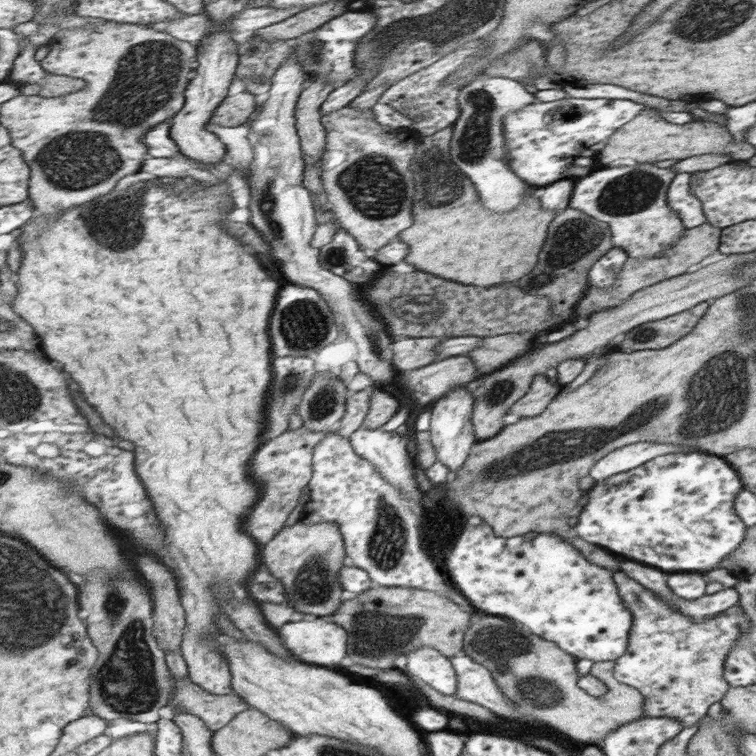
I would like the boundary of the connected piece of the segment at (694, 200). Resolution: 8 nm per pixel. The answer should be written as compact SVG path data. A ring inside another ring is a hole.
M691 173L676 174L668 189L668 206L678 214L686 229L702 226L707 214L698 195L691 190Z

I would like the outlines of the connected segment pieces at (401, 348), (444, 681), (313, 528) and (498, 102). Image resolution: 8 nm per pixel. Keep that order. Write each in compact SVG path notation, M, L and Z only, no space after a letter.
M401 336L393 342L395 370L398 373L411 371L438 361L434 347L444 338L410 338Z
M422 646L408 652L406 672L442 694L456 695L458 679L450 658L432 647Z
M299 520L284 528L262 550L263 562L274 572L276 578L284 582L288 598L296 610L328 618L328 614L334 613L343 604L344 588L340 572L343 570L344 560L347 560L347 544L336 522L311 524Z
M483 73L474 82L470 82L468 86L464 86L459 90L457 101L460 104L460 116L454 122L454 132L451 138L450 150L452 162L456 164L468 178L472 178L472 184L476 188L476 192L480 194L480 200L486 204L488 210L492 212L510 212L516 206L520 206L520 202L524 200L522 194L526 194L528 184L522 182L522 178L518 178L512 170L510 170L510 160L507 158L507 139L506 139L506 118L508 114L514 113L516 110L523 109L525 106L536 102L535 94L526 89L522 82L510 78L500 78L499 75L488 75Z

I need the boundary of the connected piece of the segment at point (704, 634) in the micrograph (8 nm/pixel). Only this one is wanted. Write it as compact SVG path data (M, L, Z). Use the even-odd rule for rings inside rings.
M615 572L616 586L623 597L628 610L634 616L634 626L631 629L630 644L624 656L615 660L615 677L620 682L633 686L643 694L644 717L667 717L679 721L683 729L692 727L708 716L714 704L719 704L730 688L727 676L727 658L736 641L750 629L751 620L745 615L740 605L735 605L726 612L710 618L706 622L696 622L690 616L684 615L672 602L664 602L664 598L654 596L636 580L628 578L624 572Z

